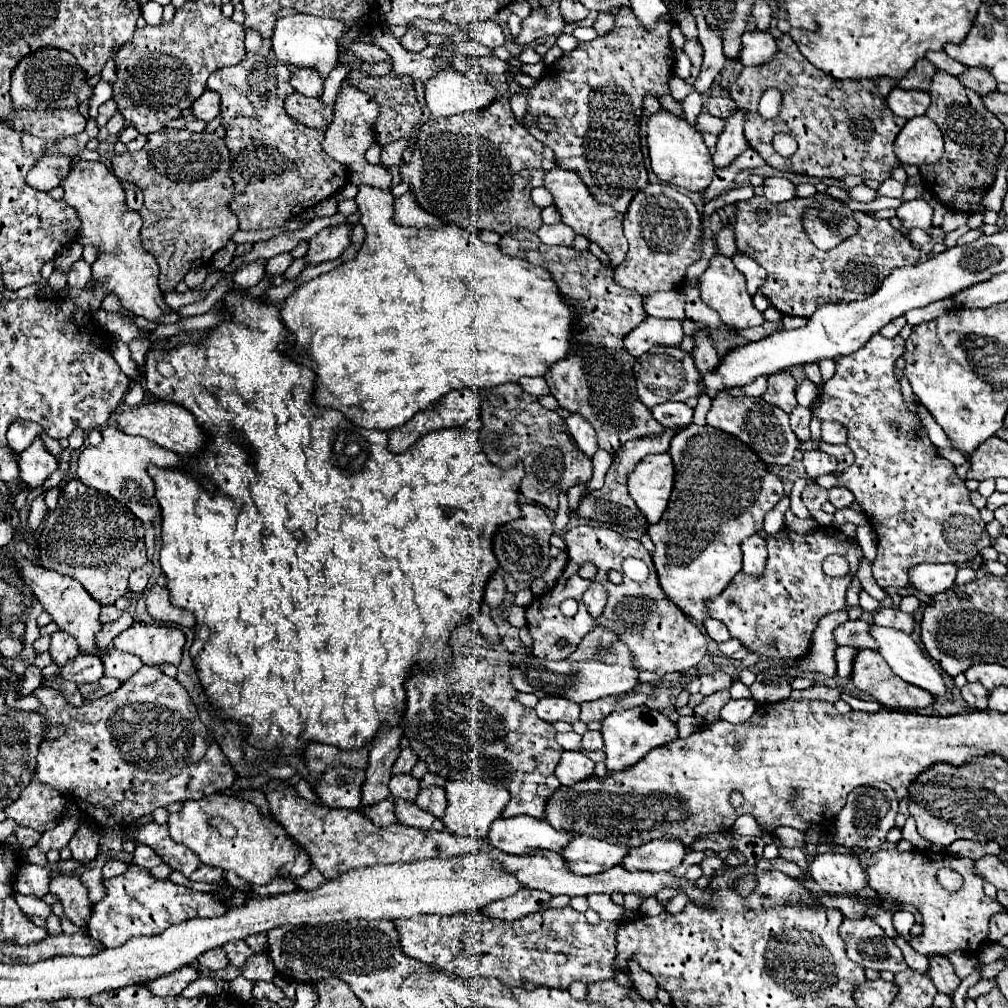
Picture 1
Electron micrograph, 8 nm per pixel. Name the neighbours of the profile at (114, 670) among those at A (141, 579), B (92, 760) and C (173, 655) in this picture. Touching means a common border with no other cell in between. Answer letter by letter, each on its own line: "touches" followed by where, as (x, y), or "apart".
A: apart
B: touches (133, 673)
C: touches (129, 653)

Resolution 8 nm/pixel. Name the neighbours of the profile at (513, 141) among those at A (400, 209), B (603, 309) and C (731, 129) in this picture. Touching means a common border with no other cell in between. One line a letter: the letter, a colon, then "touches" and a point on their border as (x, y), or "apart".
A: touches (425, 209)
B: touches (520, 228)
C: apart

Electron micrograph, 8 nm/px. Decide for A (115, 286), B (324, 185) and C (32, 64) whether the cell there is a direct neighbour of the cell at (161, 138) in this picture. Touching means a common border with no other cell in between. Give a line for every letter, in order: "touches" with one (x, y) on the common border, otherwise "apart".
A: touches (150, 253)
B: touches (233, 183)
C: apart

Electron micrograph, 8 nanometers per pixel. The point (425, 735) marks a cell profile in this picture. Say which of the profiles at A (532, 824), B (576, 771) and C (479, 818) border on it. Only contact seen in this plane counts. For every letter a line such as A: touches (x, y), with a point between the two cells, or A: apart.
A: touches (521, 814)
B: touches (555, 767)
C: touches (490, 783)

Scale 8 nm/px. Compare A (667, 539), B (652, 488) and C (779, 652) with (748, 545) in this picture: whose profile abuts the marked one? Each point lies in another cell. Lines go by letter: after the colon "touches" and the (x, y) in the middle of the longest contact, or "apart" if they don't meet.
A: touches (741, 549)
B: apart
C: touches (765, 565)

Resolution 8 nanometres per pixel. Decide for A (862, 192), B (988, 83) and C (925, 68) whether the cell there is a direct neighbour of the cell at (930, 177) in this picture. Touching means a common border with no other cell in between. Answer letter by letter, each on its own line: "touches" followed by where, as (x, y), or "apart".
A: apart
B: touches (968, 88)
C: touches (930, 80)

